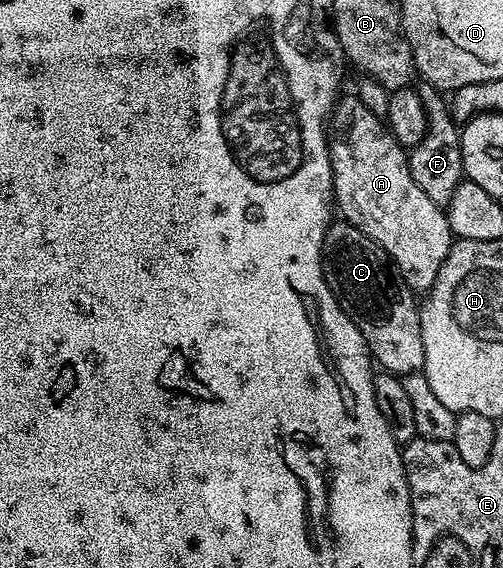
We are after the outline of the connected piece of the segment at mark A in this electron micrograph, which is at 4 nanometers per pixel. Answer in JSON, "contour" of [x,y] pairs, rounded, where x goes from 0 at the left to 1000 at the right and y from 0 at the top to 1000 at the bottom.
{"contour":[[[708,167],[682,169],[666,183],[660,204],[652,213],[652,241],[656,246],[656,292],[664,310],[664,352],[678,380],[694,389],[732,421],[740,421],[783,458],[783,468],[799,481],[799,489],[825,518],[845,518],[867,498],[875,484],[875,470],[895,447],[899,412],[881,363],[859,357],[835,329],[827,329],[827,315],[819,315],[815,280],[809,264],[775,234],[775,222],[765,211],[740,195],[732,195],[726,181]]]}

